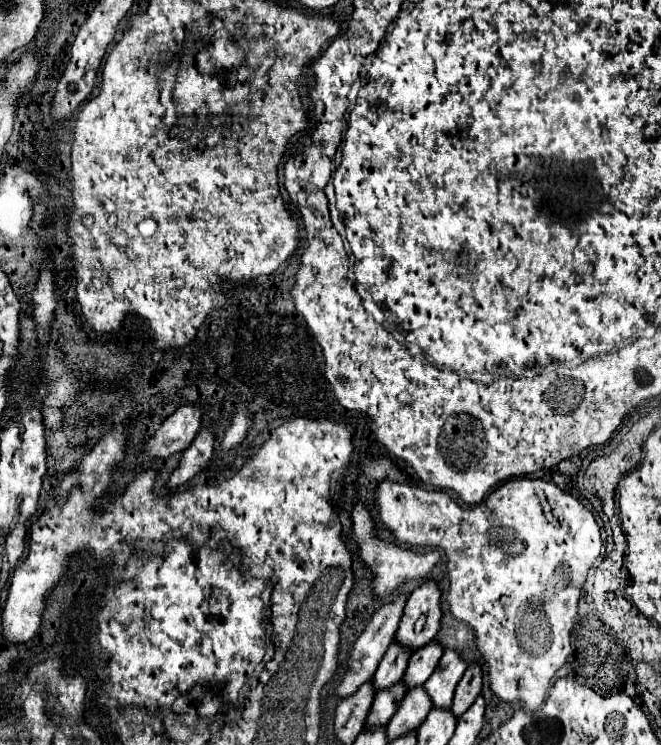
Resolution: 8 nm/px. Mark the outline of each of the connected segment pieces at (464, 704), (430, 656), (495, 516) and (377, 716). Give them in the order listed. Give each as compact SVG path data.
M470 665L466 669L466 673L462 675L460 683L456 685L454 701L450 705L452 715L460 717L474 703L474 699L480 695L480 689L482 689L482 671L478 665Z
M430 641L430 645L424 645L422 649L414 651L410 655L410 661L408 661L408 667L402 675L402 683L412 689L412 687L418 687L422 685L422 681L426 681L426 677L430 677L430 673L434 671L434 665L438 663L438 657L444 653L442 645Z
M384 479L376 489L374 489L374 497L376 497L376 505L378 505L378 521L384 529L392 531L392 537L402 541L402 543L410 543L410 545L418 545L418 547L436 547L442 549L446 553L446 567L448 567L448 579L450 579L450 589L446 595L450 613L454 615L456 621L462 621L466 625L470 625L474 629L474 637L476 637L476 649L482 655L484 663L486 663L486 673L488 673L488 681L490 681L490 689L492 693L502 699L502 701L522 701L526 711L536 711L542 701L546 699L546 691L550 685L550 679L554 677L554 673L566 663L566 657L570 655L572 647L570 647L570 631L574 625L574 617L576 617L576 605L580 599L580 591L582 585L586 581L588 569L592 567L592 563L596 561L596 557L602 551L602 539L600 539L600 527L594 519L594 515L580 503L576 501L572 495L564 493L562 489L558 489L554 483L544 483L544 481L536 481L536 479L512 479L504 485L500 485L498 489L494 489L482 503L474 505L474 507L460 507L458 503L454 503L448 493L444 491L426 490L416 487L416 485L408 485L408 483L398 483L398 481L390 481Z
M402 683L394 685L394 689L386 689L382 693L376 693L374 701L372 701L372 707L370 707L370 713L366 717L364 729L388 725L390 717L396 713L396 709L398 709L400 701L404 699L404 695L406 695L406 687Z

